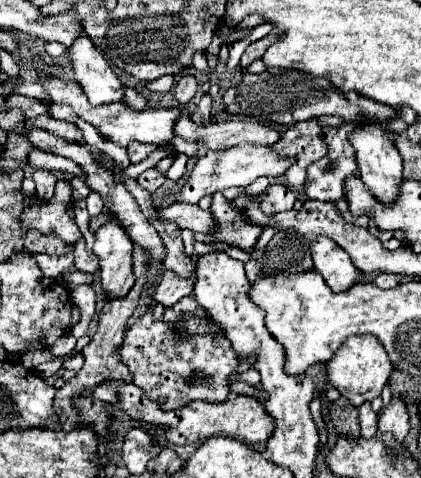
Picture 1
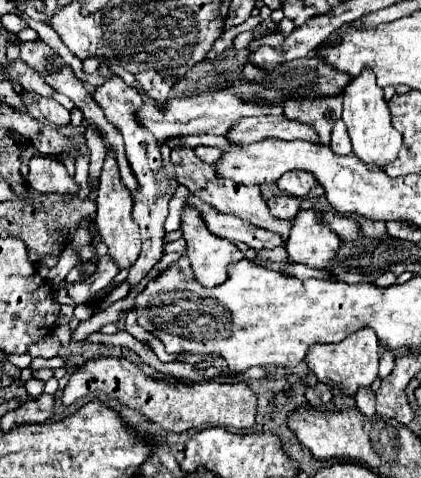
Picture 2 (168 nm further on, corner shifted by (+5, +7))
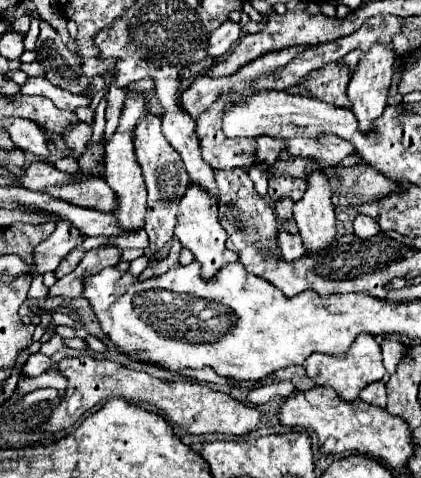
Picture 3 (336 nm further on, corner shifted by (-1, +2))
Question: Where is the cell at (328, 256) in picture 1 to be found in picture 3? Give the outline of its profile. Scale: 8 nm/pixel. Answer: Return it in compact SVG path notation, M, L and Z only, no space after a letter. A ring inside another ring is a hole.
M310 170L306 194L294 204L294 220L298 224L304 246L310 254L326 248L336 236L336 214L330 202L332 188L320 170Z

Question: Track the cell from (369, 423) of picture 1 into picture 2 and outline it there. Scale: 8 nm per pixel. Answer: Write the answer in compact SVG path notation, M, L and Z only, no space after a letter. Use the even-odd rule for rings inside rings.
M360 389L360 391L354 395L354 399L356 399L358 409L360 409L366 417L372 417L372 415L376 413L376 409L374 409L376 395L372 393L372 389Z

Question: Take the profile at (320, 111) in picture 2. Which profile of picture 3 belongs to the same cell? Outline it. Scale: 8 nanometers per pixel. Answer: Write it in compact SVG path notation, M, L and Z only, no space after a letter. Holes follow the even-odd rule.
M328 62L312 70L306 80L308 82L304 82L302 86L306 86L306 90L314 98L334 104L334 106L350 108L350 102L346 96L346 86L350 82L350 70L348 66L344 66L344 62Z

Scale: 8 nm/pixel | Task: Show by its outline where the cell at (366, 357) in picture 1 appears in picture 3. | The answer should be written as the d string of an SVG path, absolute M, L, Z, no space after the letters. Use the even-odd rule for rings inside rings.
M360 334L352 346L344 352L344 354L338 354L338 356L328 356L328 354L312 354L308 356L308 360L304 362L304 368L306 368L306 376L318 384L318 386L330 386L338 392L338 396L346 402L352 402L358 398L360 390L364 386L368 386L370 382L376 382L376 380L382 380L382 376L386 374L384 370L384 364L382 364L382 352L380 352L380 344L376 342L374 336L370 334Z

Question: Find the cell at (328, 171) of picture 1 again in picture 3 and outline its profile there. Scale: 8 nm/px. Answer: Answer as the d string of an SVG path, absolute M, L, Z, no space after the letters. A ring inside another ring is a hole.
M276 174L276 176L270 176L270 180L268 180L268 196L272 200L292 198L296 202L304 196L306 188L308 188L308 184L304 178L292 178L288 174Z

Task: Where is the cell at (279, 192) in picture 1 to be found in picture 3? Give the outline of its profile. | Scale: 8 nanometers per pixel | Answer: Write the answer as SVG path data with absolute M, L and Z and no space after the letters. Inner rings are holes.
M282 198L282 200L276 200L274 212L276 212L276 218L278 218L280 226L286 232L296 234L296 222L292 222L292 206L294 206L294 202L290 198Z

